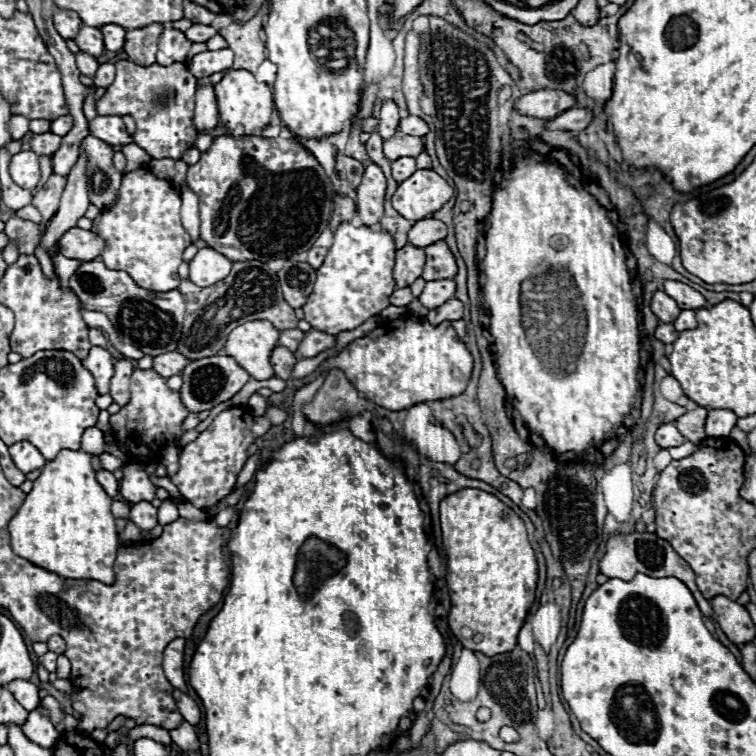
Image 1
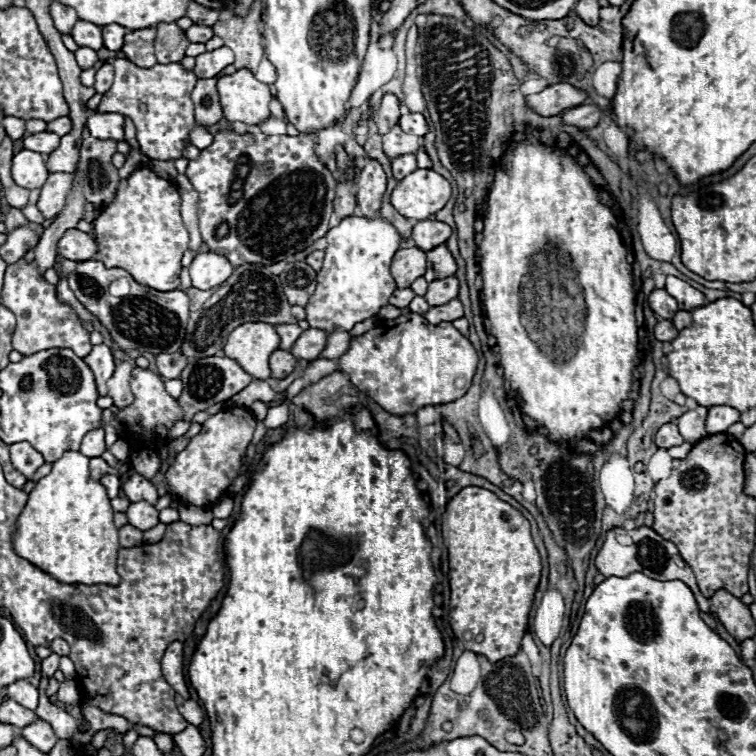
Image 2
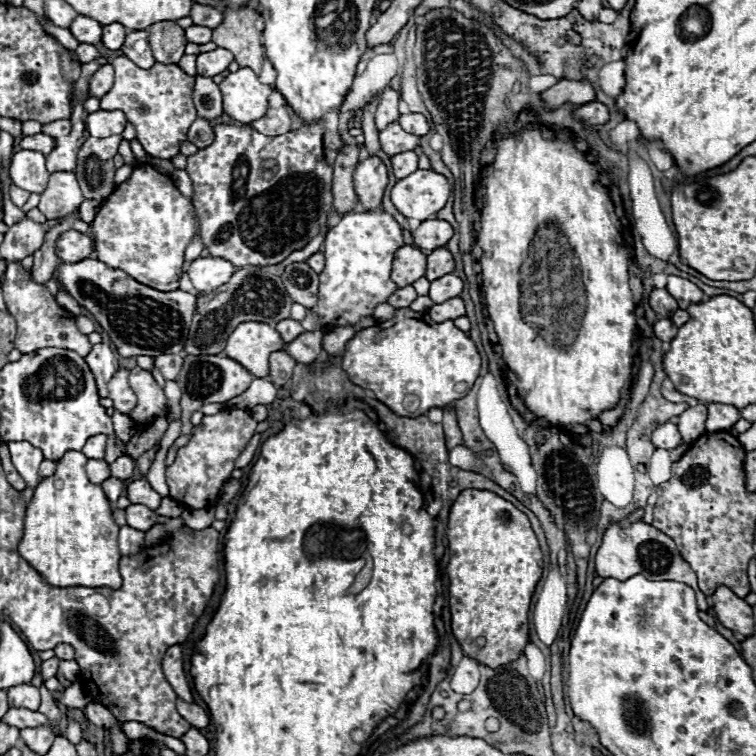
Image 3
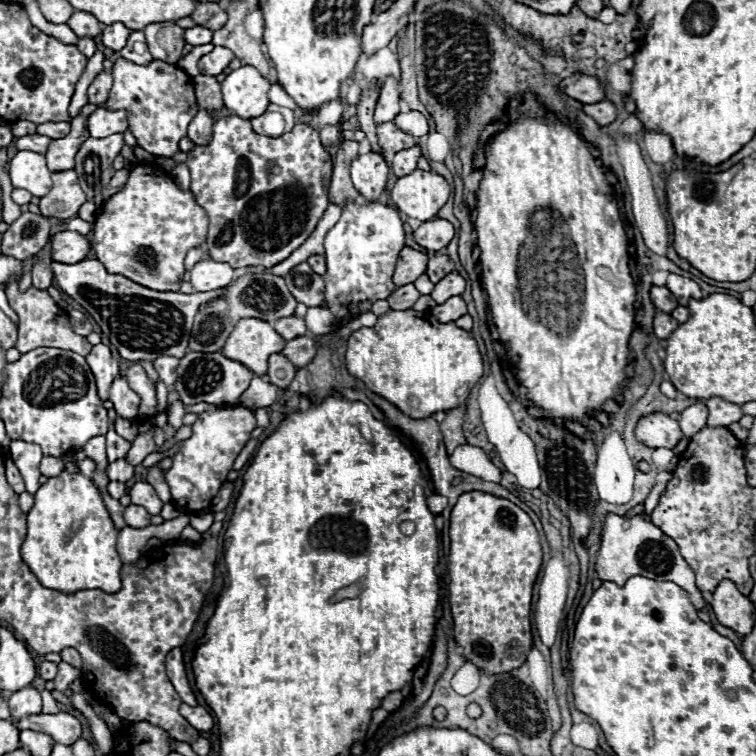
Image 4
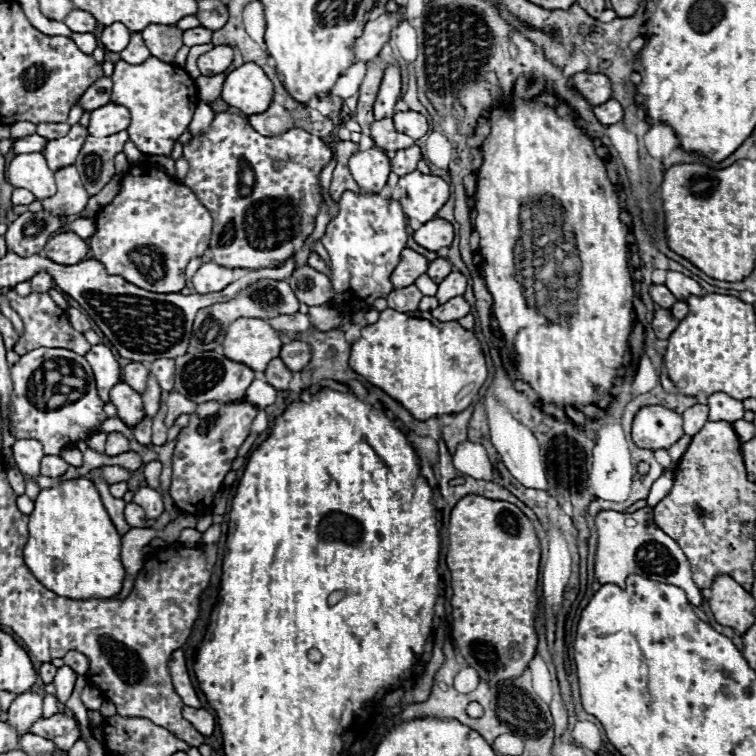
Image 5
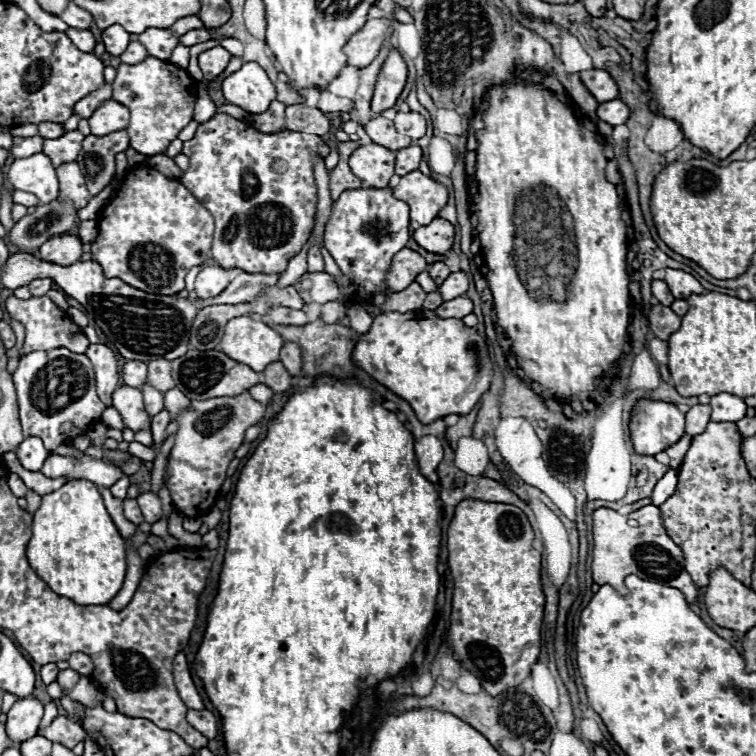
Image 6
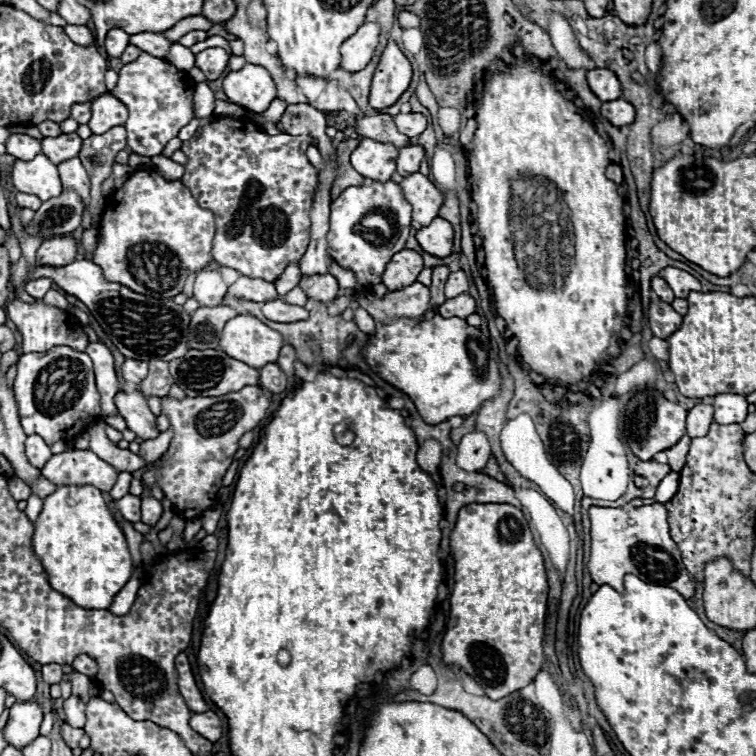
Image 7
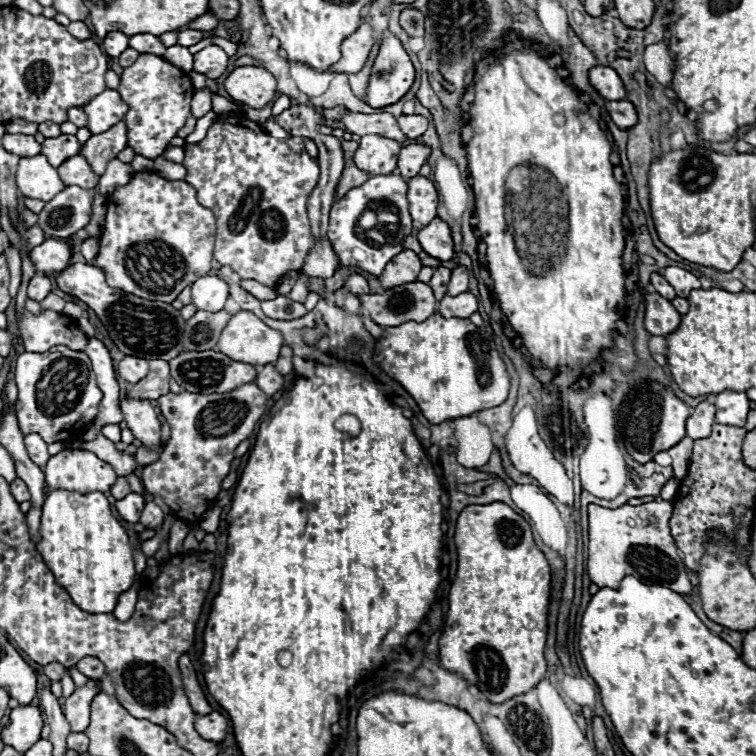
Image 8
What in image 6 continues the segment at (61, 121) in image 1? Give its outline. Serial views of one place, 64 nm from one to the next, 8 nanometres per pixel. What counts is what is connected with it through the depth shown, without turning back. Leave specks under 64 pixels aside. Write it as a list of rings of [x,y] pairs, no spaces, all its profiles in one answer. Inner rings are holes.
[[[52,122],[38,124],[38,134],[42,138],[46,138],[46,136],[62,136],[62,132],[66,132],[66,128],[62,124],[52,124]]]

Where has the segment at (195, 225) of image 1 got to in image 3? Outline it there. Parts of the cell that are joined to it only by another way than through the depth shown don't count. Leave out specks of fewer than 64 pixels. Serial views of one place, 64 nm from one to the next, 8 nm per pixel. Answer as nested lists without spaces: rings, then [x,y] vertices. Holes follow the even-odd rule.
[[[176,170],[176,172],[172,174],[172,180],[176,182],[178,190],[180,190],[180,192],[182,192],[186,198],[190,198],[190,200],[192,200],[192,196],[194,196],[194,190],[192,190],[192,182],[190,182],[188,174],[186,174],[184,170]],[[194,236],[194,238],[192,238],[192,242],[190,242],[190,244],[188,244],[188,248],[186,248],[186,258],[188,258],[190,262],[192,262],[192,260],[196,260],[196,258],[200,256],[202,248],[204,248],[204,244],[202,244],[200,236]]]

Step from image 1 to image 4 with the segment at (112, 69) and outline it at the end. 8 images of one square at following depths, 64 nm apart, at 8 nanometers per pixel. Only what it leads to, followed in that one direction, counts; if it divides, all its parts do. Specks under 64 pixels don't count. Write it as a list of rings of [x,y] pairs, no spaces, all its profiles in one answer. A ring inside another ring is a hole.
[[[102,70],[90,84],[88,88],[88,102],[92,104],[102,104],[112,88],[112,70]]]

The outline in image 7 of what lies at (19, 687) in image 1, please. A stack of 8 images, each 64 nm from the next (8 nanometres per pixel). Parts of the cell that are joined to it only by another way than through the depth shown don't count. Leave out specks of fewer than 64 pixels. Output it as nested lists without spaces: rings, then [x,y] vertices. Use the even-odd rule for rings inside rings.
[[[16,702],[10,708],[8,722],[4,726],[4,738],[16,748],[24,748],[30,740],[38,738],[42,724],[42,706],[38,702]]]

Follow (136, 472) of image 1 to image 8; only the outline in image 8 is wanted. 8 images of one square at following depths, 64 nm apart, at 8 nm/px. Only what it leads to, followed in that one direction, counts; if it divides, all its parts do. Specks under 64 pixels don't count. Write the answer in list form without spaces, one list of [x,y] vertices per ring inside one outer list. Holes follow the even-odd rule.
[[[146,502],[142,516],[140,516],[140,522],[146,528],[156,528],[156,526],[162,524],[162,520],[164,520],[164,510],[156,502]]]

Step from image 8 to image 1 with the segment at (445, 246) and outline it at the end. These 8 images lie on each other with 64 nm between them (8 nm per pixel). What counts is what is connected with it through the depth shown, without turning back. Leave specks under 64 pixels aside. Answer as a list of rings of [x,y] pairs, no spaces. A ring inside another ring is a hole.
[[[434,218],[418,220],[408,232],[408,244],[414,244],[418,248],[426,248],[444,238],[446,238],[446,224]]]

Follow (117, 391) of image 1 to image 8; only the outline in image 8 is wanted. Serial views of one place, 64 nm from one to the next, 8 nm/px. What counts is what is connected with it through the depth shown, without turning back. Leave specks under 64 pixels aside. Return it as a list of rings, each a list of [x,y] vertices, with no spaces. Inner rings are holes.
[[[120,398],[120,408],[134,438],[138,438],[146,446],[160,442],[160,422],[148,400]]]

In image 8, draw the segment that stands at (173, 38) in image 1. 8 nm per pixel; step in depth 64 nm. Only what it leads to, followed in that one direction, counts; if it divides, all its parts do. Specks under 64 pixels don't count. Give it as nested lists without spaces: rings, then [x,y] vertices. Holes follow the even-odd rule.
[[[134,34],[134,36],[130,36],[130,48],[136,48],[142,54],[156,54],[156,56],[164,56],[164,52],[166,52],[166,46],[154,34]]]

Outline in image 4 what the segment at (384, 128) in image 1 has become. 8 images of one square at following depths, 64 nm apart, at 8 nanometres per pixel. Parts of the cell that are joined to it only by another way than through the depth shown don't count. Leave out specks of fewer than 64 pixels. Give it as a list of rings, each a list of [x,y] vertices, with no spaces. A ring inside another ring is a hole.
[[[388,76],[380,90],[380,98],[376,104],[376,124],[384,124],[386,120],[394,120],[398,116],[398,100],[400,100],[400,90],[398,90],[398,80],[394,76]]]

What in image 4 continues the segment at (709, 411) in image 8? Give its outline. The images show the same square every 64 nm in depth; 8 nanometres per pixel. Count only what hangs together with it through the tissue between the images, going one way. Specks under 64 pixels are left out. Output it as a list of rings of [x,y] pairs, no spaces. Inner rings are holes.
[[[698,402],[690,408],[686,408],[678,418],[684,438],[690,440],[690,436],[696,436],[706,426],[706,418],[708,418],[708,408],[704,404]]]

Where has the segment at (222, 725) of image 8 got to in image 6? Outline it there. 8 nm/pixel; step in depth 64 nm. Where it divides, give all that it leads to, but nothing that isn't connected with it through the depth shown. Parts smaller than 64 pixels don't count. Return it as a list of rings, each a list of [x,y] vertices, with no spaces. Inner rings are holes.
[[[188,710],[186,712],[186,720],[198,730],[202,732],[206,738],[214,738],[216,732],[218,732],[218,724],[216,724],[216,718],[212,712],[208,710]]]

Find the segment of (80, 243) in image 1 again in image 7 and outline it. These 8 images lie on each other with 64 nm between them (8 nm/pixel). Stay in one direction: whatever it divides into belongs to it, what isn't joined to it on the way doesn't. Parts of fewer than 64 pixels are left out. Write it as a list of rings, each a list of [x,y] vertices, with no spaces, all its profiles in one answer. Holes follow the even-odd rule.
[[[56,236],[50,240],[44,240],[42,246],[38,248],[36,260],[38,264],[48,264],[48,266],[66,266],[74,262],[78,254],[78,242],[70,236]]]

